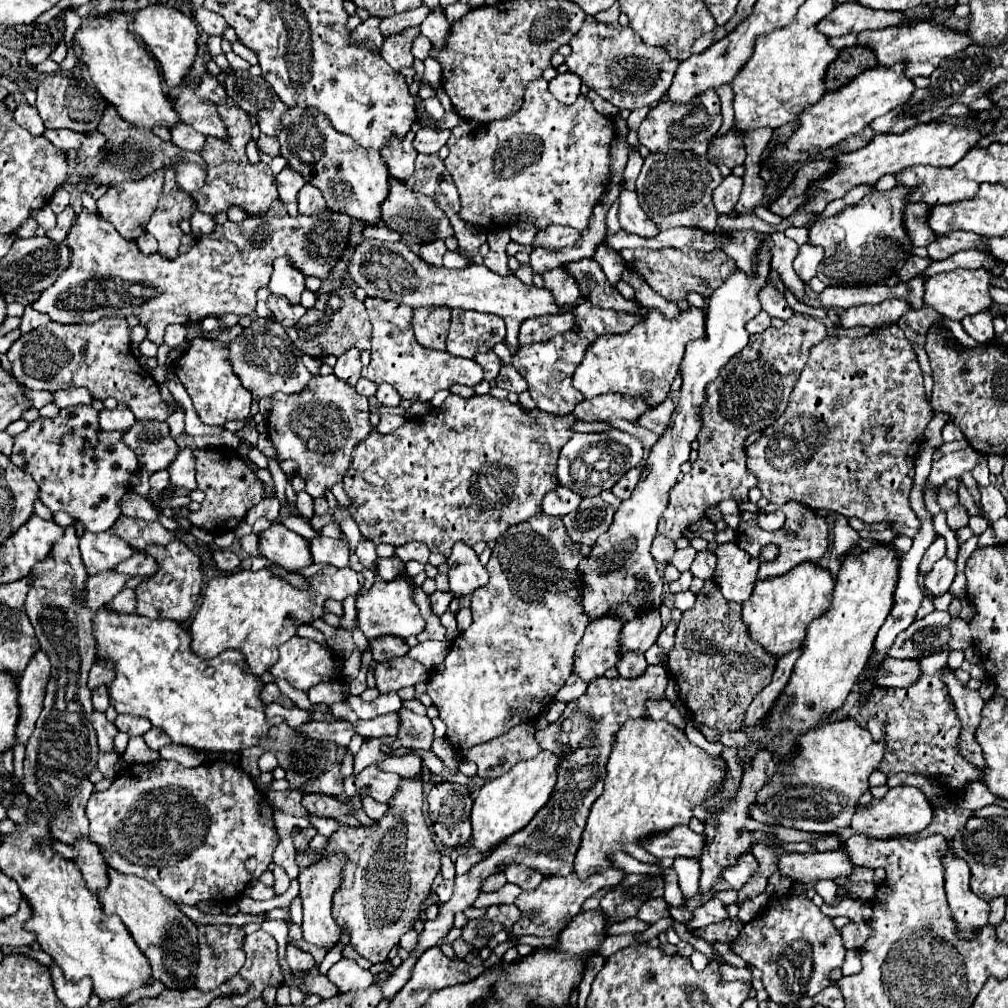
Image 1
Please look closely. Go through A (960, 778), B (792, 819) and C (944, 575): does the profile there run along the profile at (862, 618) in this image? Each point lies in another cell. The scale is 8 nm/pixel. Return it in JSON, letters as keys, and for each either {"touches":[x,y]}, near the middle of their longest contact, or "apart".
{"A":{"touches":[837,708]},"B":{"touches":[802,735]},"C":"apart"}

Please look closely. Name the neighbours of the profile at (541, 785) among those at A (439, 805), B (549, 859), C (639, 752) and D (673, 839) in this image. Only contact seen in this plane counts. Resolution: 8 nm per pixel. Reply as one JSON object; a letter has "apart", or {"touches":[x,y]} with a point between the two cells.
{"A":{"touches":[470,819]},"B":{"touches":[549,797]},"C":"apart","D":"apart"}

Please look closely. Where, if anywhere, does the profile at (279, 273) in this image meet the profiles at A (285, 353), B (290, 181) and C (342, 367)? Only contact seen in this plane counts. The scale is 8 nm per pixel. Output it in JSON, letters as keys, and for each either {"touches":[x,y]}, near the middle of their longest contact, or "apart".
{"A":"apart","B":"apart","C":"apart"}

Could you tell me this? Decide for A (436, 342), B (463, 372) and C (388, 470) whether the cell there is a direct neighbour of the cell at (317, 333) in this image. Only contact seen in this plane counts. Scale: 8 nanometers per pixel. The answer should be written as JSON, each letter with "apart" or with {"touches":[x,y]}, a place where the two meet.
{"A":"apart","B":{"touches":[370,324]},"C":"apart"}

